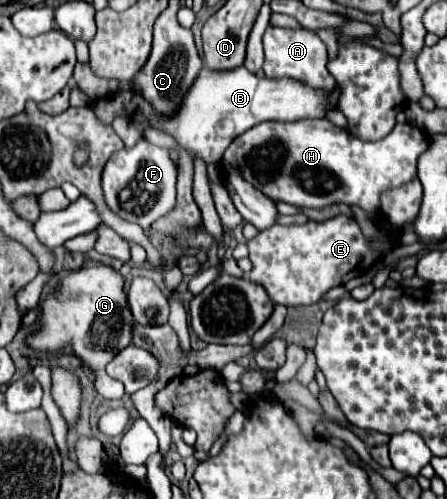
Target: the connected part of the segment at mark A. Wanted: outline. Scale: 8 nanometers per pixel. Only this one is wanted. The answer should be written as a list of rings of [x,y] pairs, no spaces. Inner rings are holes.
[[[268,27],[264,33],[264,73],[268,77],[294,77],[302,83],[308,83],[310,87],[324,87],[328,91],[334,89],[334,79],[328,75],[326,63],[328,53],[322,39],[306,29],[280,29],[280,27]]]

